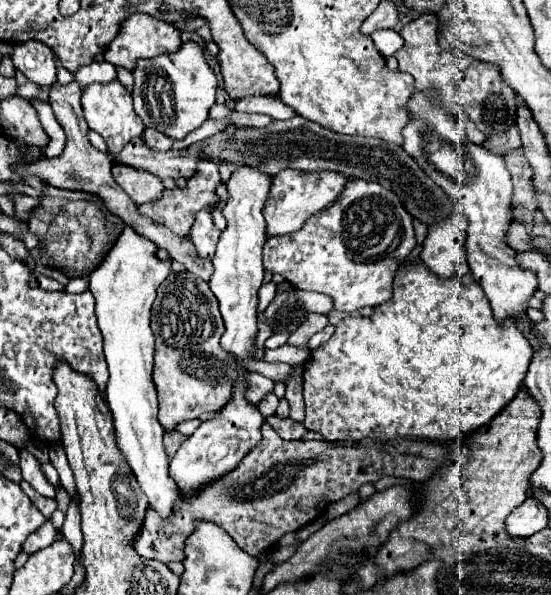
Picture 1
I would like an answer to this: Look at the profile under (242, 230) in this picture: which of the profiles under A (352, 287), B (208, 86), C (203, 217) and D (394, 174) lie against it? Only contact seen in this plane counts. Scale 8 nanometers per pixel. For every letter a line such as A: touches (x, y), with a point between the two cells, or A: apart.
A: touches (262, 254)
B: apart
C: touches (216, 245)
D: touches (255, 167)

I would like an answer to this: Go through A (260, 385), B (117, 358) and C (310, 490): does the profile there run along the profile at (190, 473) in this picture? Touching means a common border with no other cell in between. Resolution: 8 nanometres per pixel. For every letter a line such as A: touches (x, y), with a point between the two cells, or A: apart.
A: touches (245, 392)
B: touches (172, 477)
C: touches (232, 469)

